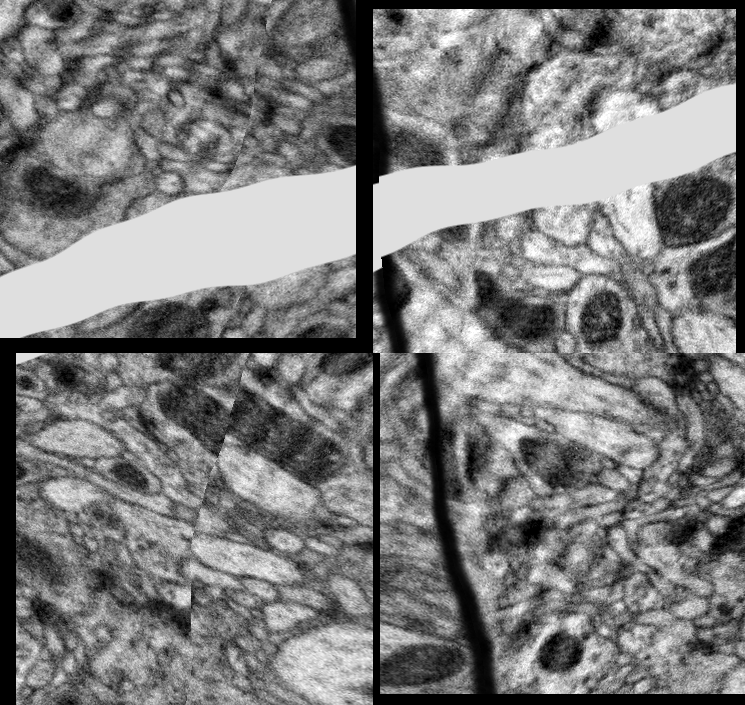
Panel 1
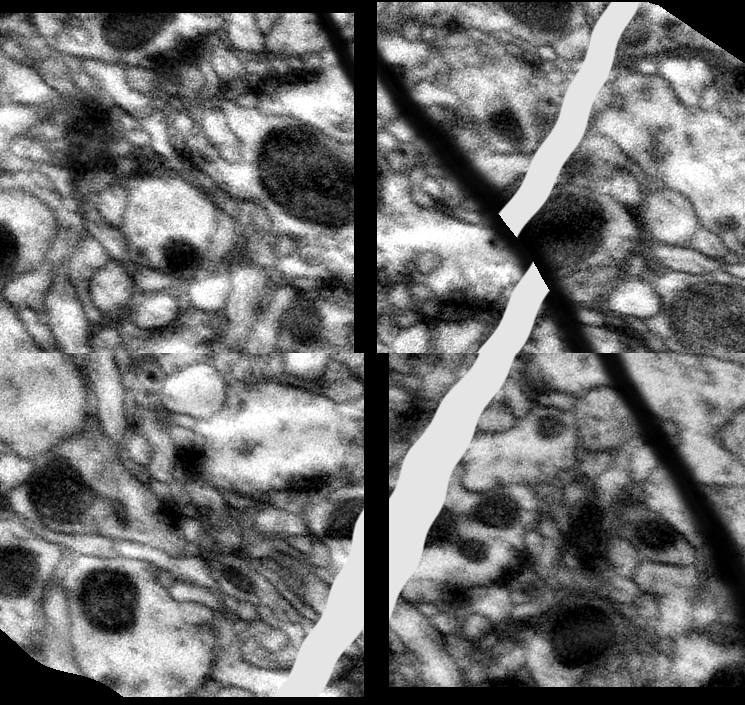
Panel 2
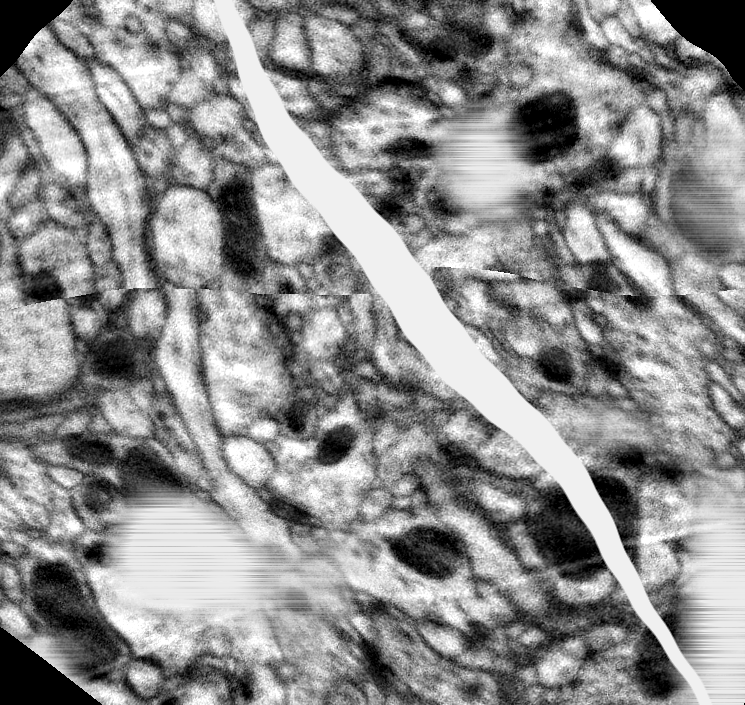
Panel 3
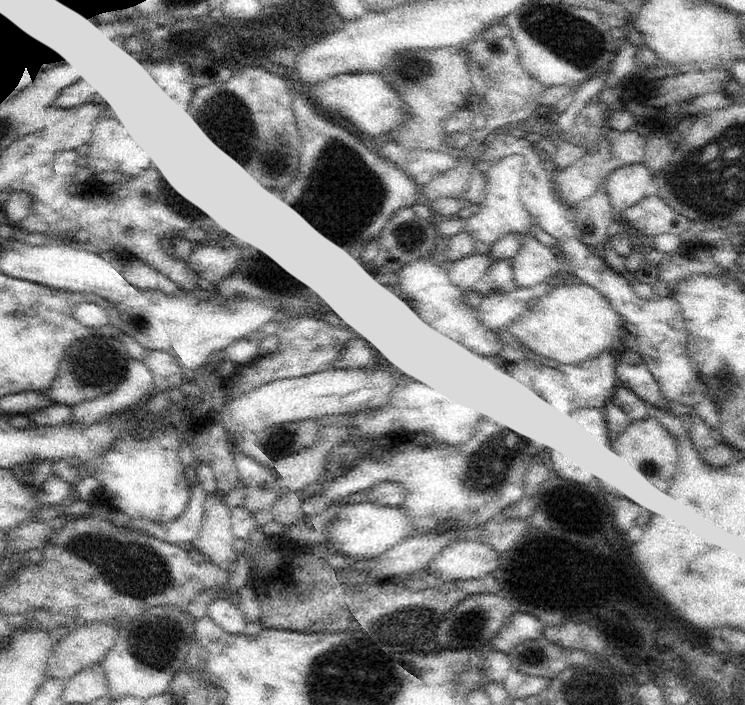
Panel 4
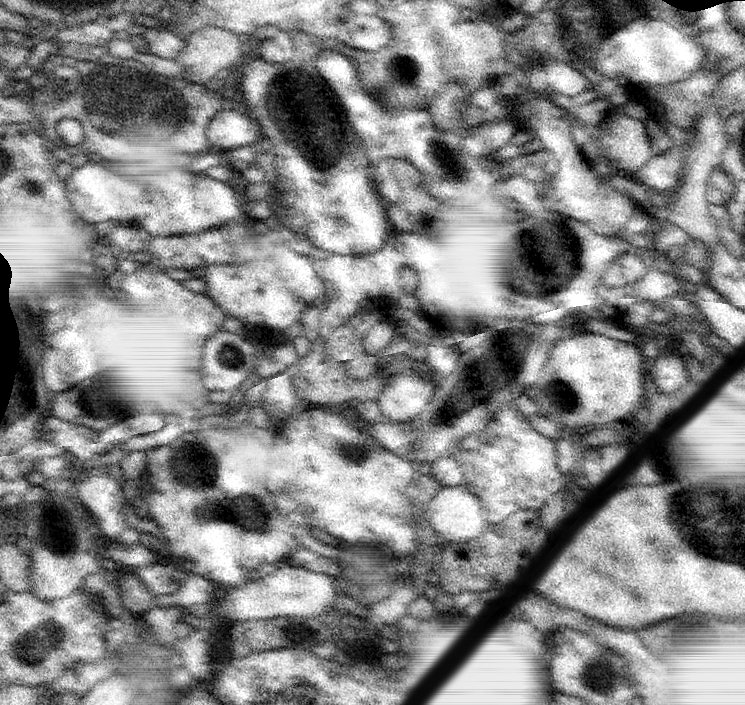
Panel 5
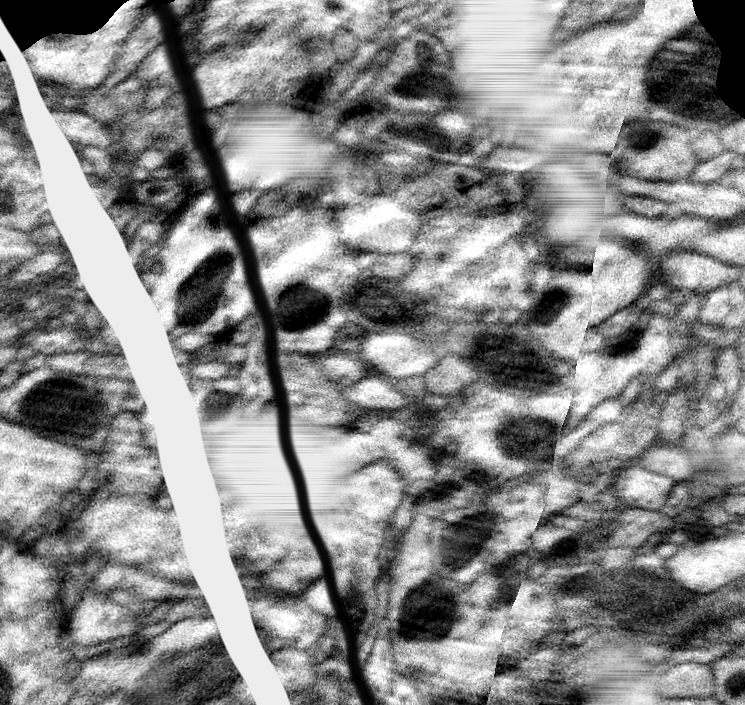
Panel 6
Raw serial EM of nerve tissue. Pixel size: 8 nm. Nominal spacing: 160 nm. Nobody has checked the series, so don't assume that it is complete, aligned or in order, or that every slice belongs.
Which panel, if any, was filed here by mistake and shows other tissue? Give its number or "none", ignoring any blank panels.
1

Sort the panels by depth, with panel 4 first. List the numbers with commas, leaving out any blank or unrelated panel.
4, 3, 6, 5, 2

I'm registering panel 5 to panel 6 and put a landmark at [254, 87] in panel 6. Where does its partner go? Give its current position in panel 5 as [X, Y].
[335, 654]

